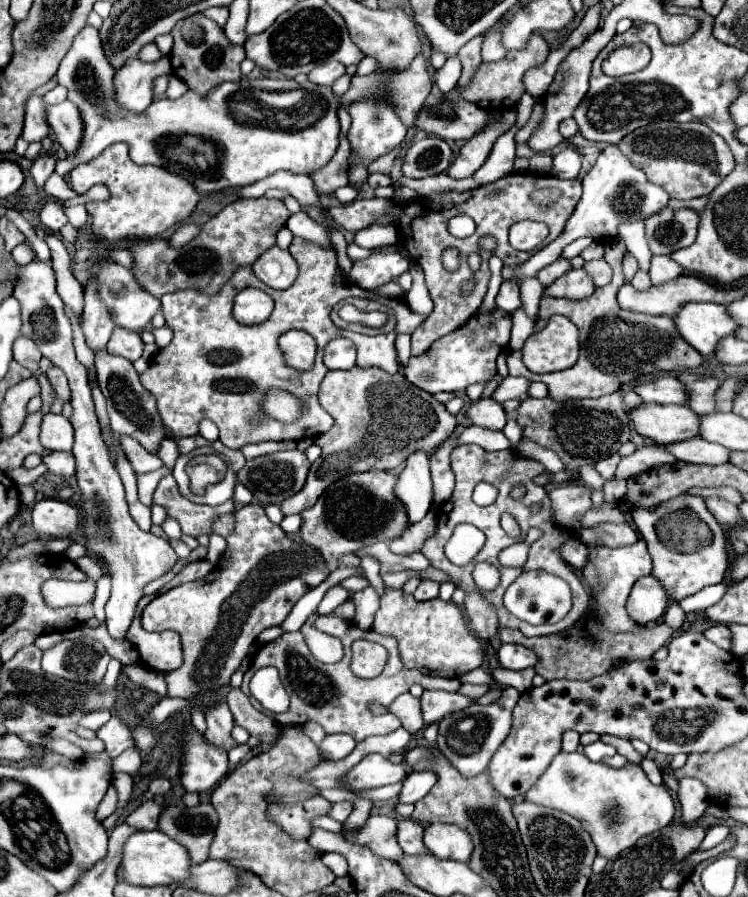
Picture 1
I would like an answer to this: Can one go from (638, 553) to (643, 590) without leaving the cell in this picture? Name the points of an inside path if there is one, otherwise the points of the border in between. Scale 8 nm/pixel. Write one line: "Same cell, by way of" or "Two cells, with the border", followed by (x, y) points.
Two cells, with the border (635, 624), (635, 621), (630, 619), (626, 611), (626, 603), (636, 581), (651, 574)

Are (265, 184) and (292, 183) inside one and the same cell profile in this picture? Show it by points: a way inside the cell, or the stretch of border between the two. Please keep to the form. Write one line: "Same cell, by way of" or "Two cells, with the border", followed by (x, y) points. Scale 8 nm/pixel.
Same cell, by way of (279, 181)

